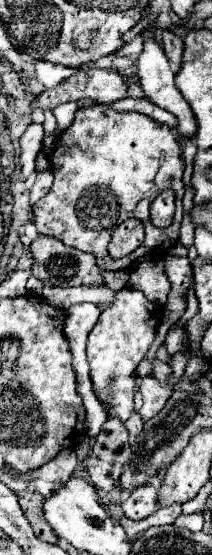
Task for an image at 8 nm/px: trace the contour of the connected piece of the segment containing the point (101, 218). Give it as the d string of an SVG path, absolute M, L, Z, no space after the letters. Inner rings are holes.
M93 104L87 108L79 108L75 112L73 124L61 134L57 146L49 154L49 162L51 162L51 170L55 174L53 186L51 186L49 194L43 196L33 206L35 226L41 234L55 236L67 246L73 246L83 252L91 252L103 270L129 270L129 268L133 268L133 264L139 264L143 260L161 260L169 252L169 248L177 242L179 226L181 226L181 218L183 218L183 206L181 206L183 180L181 178L185 172L185 160L183 160L181 146L169 126L159 124L143 114L113 112L105 104ZM167 188L171 188L177 196L175 218L173 218L171 226L155 228L149 220L149 206ZM137 204L139 204L139 220L145 226L145 242L125 258L113 260L107 254L107 242L111 238L111 230L115 226L119 226L121 222L125 222L129 216L133 216Z

